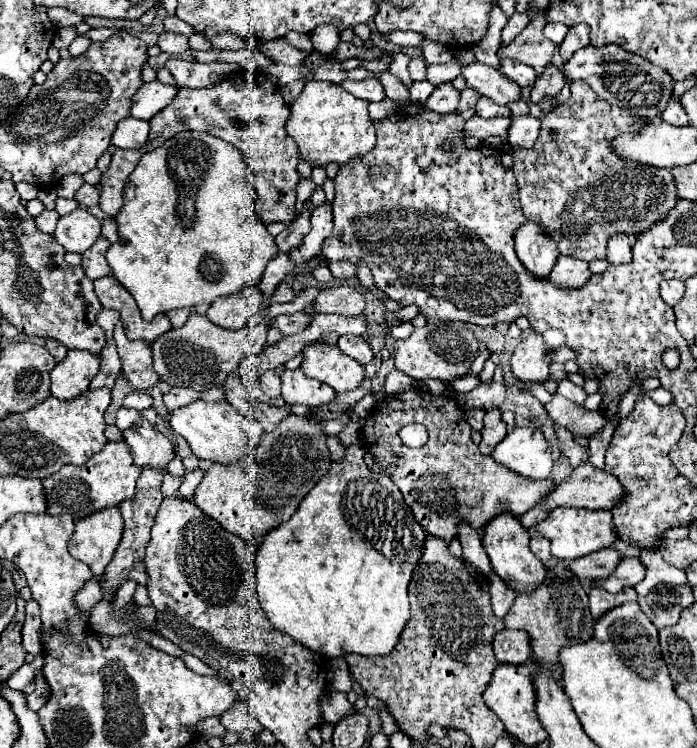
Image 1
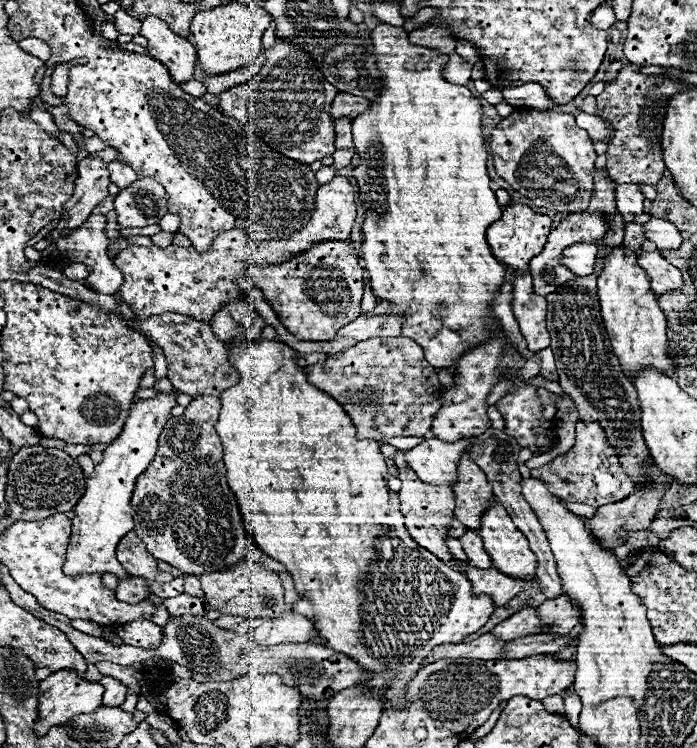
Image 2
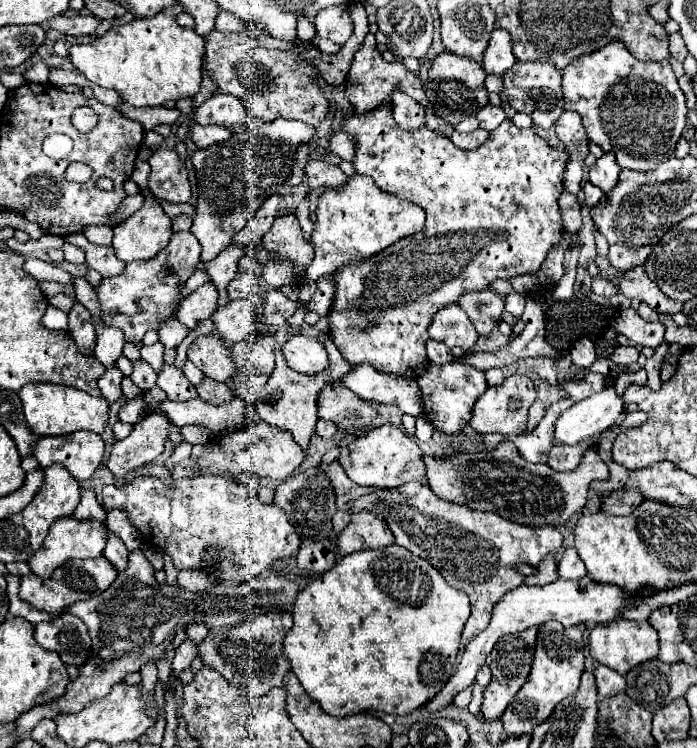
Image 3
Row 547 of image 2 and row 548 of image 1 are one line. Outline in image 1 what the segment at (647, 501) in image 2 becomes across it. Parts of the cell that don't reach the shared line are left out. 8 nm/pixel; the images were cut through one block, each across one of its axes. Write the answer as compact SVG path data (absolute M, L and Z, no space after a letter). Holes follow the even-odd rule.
M612 546L612 548L602 548L600 552L594 552L592 556L570 560L568 568L572 568L572 572L580 580L604 580L604 576L610 576L614 572L620 560L622 560L620 552Z

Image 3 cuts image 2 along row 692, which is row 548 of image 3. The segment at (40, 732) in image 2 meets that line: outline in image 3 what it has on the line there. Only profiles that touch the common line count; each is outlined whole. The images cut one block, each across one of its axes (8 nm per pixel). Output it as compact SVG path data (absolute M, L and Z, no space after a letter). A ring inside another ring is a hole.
M72 516L68 518L60 518L56 520L56 524L52 524L44 544L42 544L42 550L38 550L30 560L28 560L28 566L30 566L30 572L34 576L40 576L40 578L50 578L52 572L68 562L68 560L74 560L74 558L98 558L102 556L102 550L104 550L104 540L106 536L106 530L102 524L96 524L94 520L84 520L84 522L78 522L74 520Z

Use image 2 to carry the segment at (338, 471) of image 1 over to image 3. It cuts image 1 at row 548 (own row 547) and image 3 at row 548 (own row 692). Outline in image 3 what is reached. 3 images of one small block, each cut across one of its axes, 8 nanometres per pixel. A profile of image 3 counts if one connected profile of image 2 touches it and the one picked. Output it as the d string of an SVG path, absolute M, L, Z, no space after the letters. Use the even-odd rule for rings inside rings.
M392 544L388 548L382 550L362 550L356 554L348 554L344 558L340 558L332 570L324 572L324 576L314 578L308 582L306 588L302 588L298 592L298 598L294 602L294 626L288 630L286 640L284 640L284 652L288 654L290 662L292 662L292 672L296 674L296 678L300 680L300 684L304 686L304 690L320 702L322 710L328 712L330 716L336 718L344 718L344 716L352 716L352 714L360 714L360 712L386 712L386 714L394 714L394 716L404 716L414 712L416 708L420 708L422 704L426 704L428 700L432 700L442 686L448 682L448 678L452 676L452 668L460 650L460 634L464 630L464 624L470 616L470 602L466 592L460 592L456 588L452 588L442 574L432 568L426 560L422 560L420 556L414 556L412 552L408 552L406 548Z

